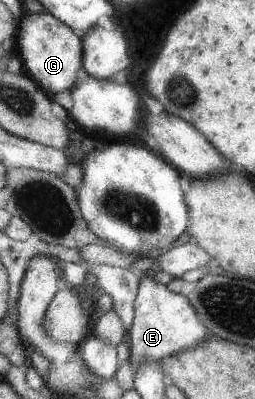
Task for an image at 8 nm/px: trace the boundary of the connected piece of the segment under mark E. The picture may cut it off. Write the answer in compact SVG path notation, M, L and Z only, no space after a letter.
M153 273L141 278L139 291L135 302L136 316L129 336L129 361L135 373L145 361L159 362L165 356L175 354L187 348L197 347L206 342L214 334L201 323L196 309L187 296L187 290L174 293L157 281Z

